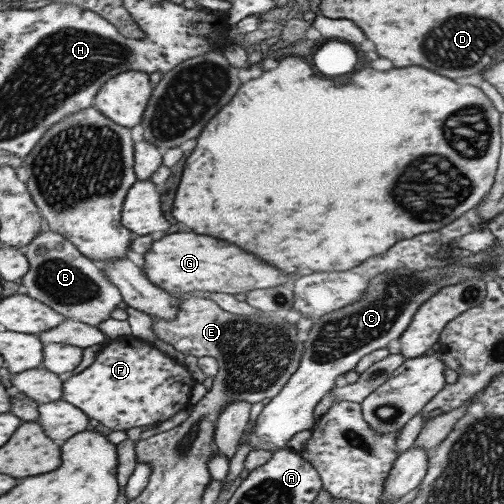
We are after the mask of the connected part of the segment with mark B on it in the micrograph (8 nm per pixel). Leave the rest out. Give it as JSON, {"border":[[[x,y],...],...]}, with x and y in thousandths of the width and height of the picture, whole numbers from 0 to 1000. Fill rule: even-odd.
{"border":[[[89,452],[46,496],[62,518],[62,536],[42,552],[54,583],[101,605],[101,611],[125,621],[133,631],[194,649],[200,639],[220,631],[220,619],[228,611],[246,607],[240,573],[212,550],[198,526],[169,508],[123,462]]]}

